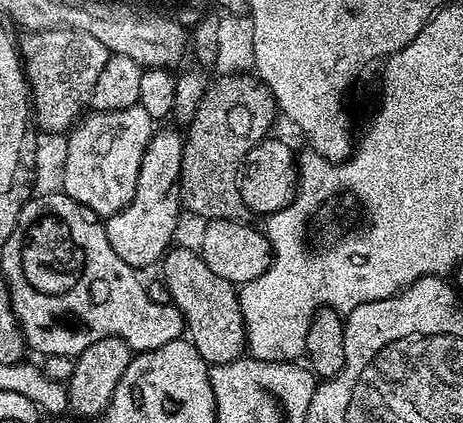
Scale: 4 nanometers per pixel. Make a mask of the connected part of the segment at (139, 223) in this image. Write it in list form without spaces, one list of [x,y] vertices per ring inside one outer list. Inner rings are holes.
[[[159,128],[150,138],[144,151],[144,159],[140,163],[142,174],[136,183],[136,195],[132,195],[132,199],[119,213],[113,213],[104,221],[112,251],[116,251],[116,255],[120,255],[124,263],[139,271],[145,270],[145,265],[157,266],[167,250],[175,244],[174,232],[178,229],[178,213],[183,212],[180,175],[184,137],[177,128],[169,128]]]

